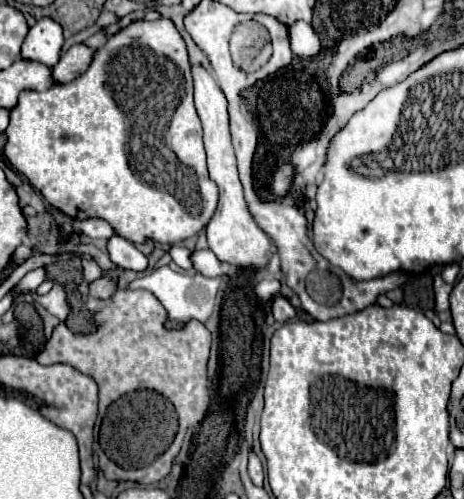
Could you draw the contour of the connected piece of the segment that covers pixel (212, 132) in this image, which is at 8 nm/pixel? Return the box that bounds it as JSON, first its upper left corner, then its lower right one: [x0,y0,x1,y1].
[192,66,270,270]

